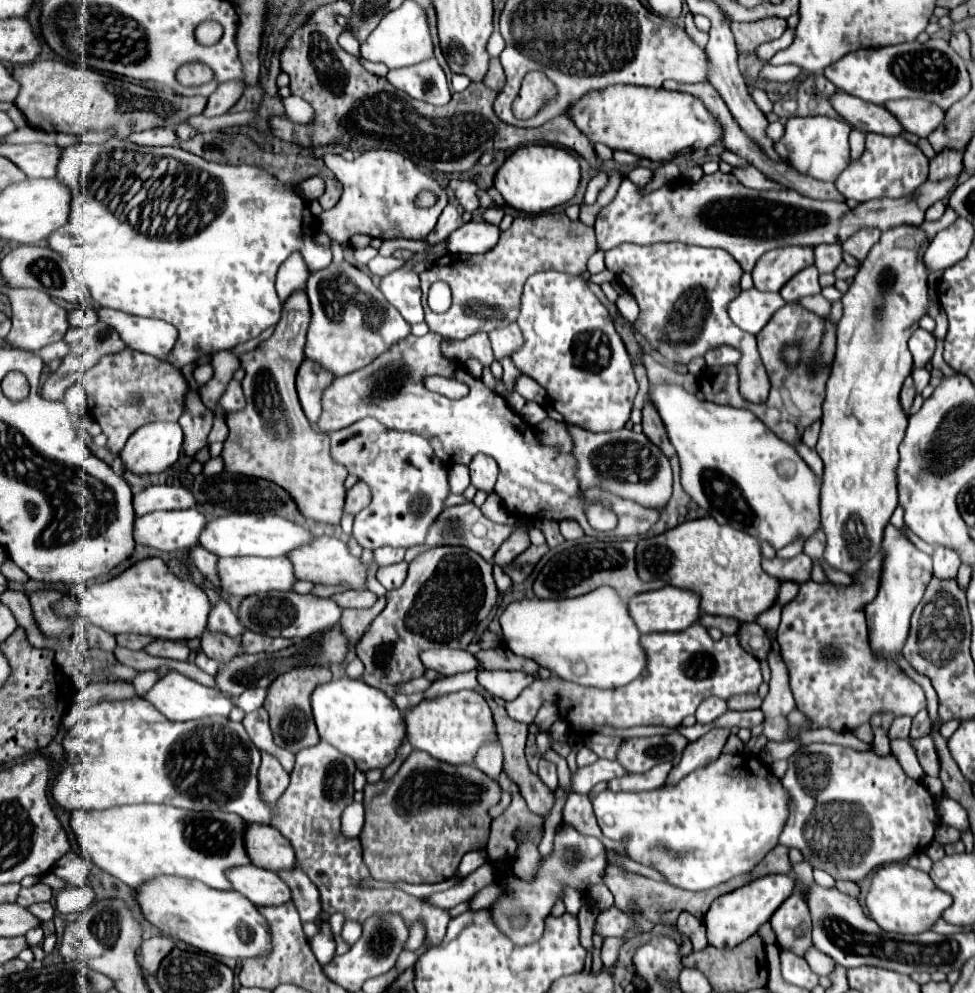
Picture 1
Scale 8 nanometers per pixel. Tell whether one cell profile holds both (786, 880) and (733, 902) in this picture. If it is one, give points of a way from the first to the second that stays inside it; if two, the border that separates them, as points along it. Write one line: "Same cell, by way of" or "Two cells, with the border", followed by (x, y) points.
Same cell, by way of (774, 891)

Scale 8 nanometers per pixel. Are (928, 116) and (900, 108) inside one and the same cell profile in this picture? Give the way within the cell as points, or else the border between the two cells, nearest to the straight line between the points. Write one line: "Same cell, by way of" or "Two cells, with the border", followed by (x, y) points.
Same cell, by way of (915, 109)

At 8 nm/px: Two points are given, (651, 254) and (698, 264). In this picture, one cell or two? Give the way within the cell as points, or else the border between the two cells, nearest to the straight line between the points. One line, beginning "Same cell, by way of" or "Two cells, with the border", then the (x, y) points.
Same cell, by way of (667, 262), (680, 269), (701, 268)

